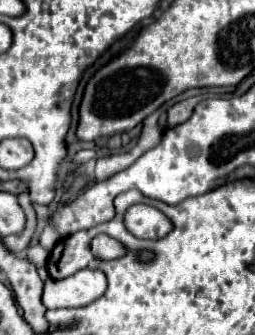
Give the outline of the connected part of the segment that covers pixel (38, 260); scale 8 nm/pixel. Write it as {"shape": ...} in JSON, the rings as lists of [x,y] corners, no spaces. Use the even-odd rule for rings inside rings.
{"shape":[[[31,245],[31,247],[25,251],[25,259],[27,259],[29,263],[33,263],[37,269],[45,267],[47,257],[49,257],[49,251],[43,249],[41,245]]]}

